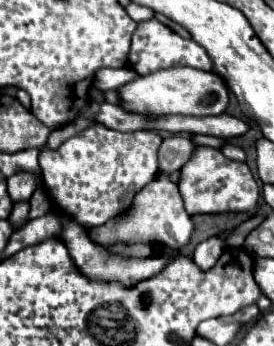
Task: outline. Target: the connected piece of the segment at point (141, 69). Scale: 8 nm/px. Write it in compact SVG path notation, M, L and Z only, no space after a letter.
M156 19L138 23L138 29L134 31L134 37L132 37L132 49L130 49L128 63L140 75L148 75L152 71L160 71L160 69L166 69L170 65L190 65L194 69L212 71L212 63L210 63L208 53L196 41L182 39L180 35L176 35L174 31L170 31L166 25L162 25Z

